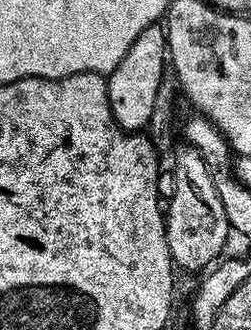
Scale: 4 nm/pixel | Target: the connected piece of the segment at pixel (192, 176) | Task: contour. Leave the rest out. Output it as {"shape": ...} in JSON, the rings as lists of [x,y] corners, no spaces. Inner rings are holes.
{"shape":[[[188,145],[178,146],[171,159],[175,189],[169,198],[170,211],[164,215],[167,245],[174,268],[201,273],[222,258],[221,250],[231,236],[231,228],[227,213],[223,213],[223,201],[219,201],[219,189],[215,189],[209,166],[203,157],[199,157],[197,150]]]}

